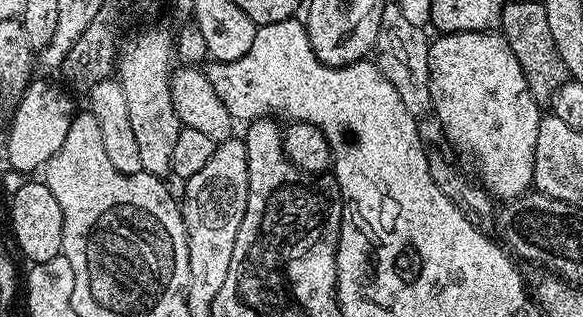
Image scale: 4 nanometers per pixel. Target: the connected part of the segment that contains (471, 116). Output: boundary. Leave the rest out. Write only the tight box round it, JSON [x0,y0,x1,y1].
[429,30,541,201]

